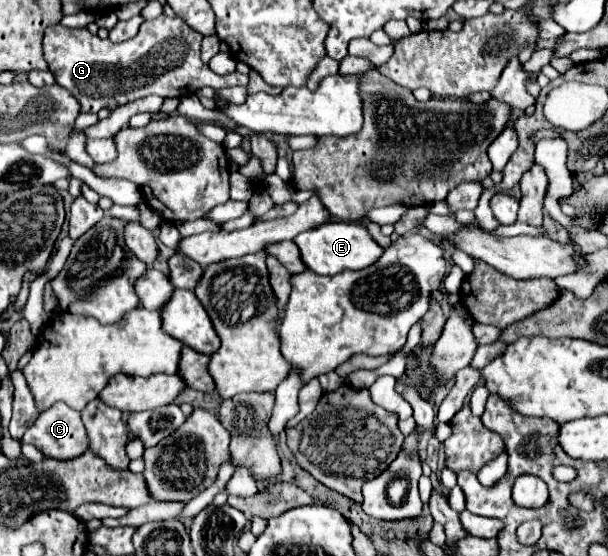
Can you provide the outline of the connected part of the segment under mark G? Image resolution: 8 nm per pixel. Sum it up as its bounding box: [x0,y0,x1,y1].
[44,18,248,112]

